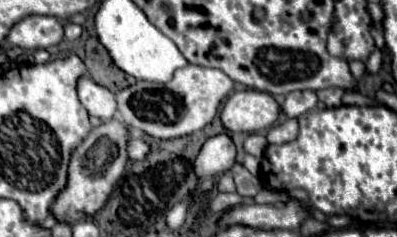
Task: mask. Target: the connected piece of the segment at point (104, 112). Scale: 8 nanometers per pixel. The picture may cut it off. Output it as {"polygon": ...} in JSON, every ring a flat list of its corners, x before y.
{"polygon":[[83,74,77,82,77,92,81,104,87,108,91,116,97,116,101,120,111,120,117,112,115,106,115,94,111,94,107,88,93,82,89,74]]}

